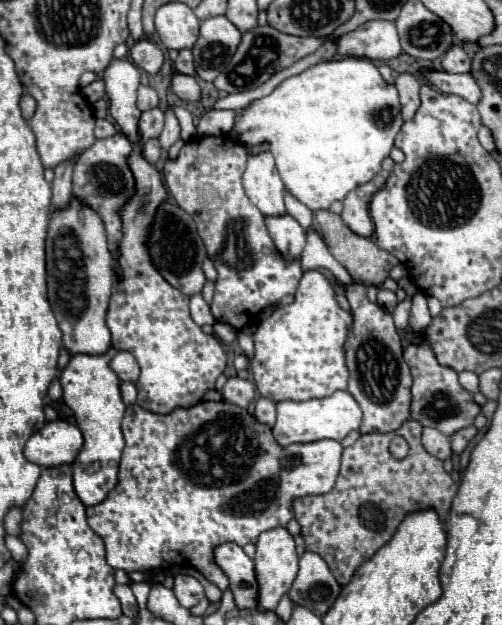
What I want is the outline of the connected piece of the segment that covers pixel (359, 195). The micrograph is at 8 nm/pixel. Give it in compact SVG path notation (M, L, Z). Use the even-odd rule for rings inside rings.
M391 158L383 160L383 168L381 172L367 184L355 188L353 192L349 192L343 200L343 212L341 218L345 220L345 224L359 236L371 236L373 234L373 220L369 216L369 200L371 196L385 184L385 180L389 178L391 170L393 170L395 162Z

